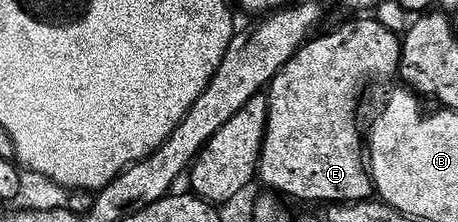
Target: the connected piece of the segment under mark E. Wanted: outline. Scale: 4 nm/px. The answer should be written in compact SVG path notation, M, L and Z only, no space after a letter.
M353 18L346 24L341 24L333 33L325 32L322 36L314 35L305 41L285 65L278 70L267 85L267 99L269 109L267 110L267 126L263 146L257 163L256 179L265 183L266 189L277 194L284 194L286 197L294 196L297 200L325 200L324 202L360 202L370 199L374 195L373 180L369 176L369 169L363 163L363 132L357 129L357 99L365 92L368 84L376 80L385 80L389 75L398 71L401 62L401 42L398 33L393 33L385 24L377 20L361 20L365 18Z

